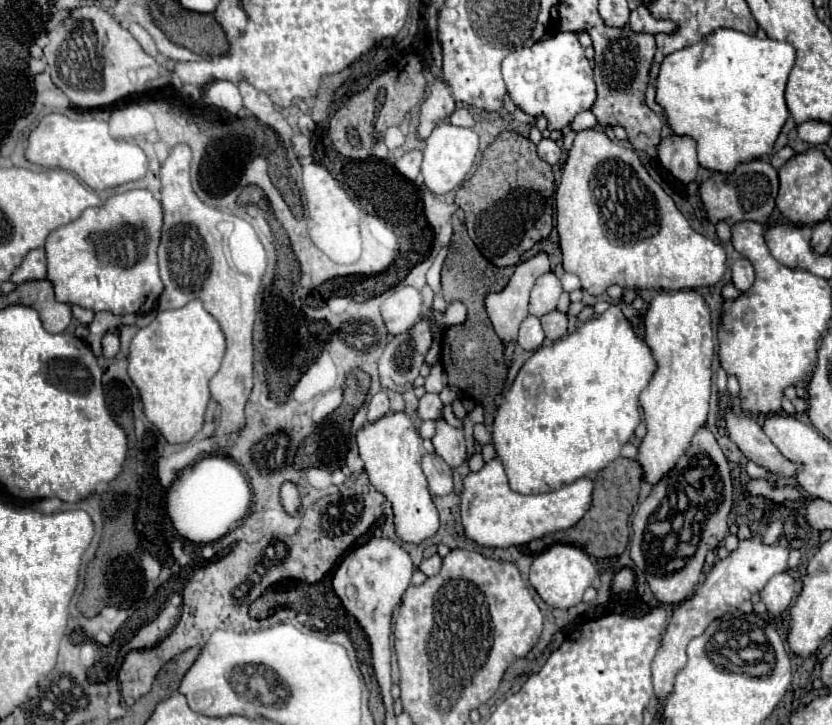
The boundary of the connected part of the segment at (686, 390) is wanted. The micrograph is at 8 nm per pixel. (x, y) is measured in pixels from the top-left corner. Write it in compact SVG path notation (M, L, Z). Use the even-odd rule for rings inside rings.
M660 291L648 305L644 329L644 339L656 359L656 371L648 387L640 393L648 433L638 447L638 463L644 471L642 479L656 485L686 455L692 437L706 427L714 357L708 303L696 291Z

